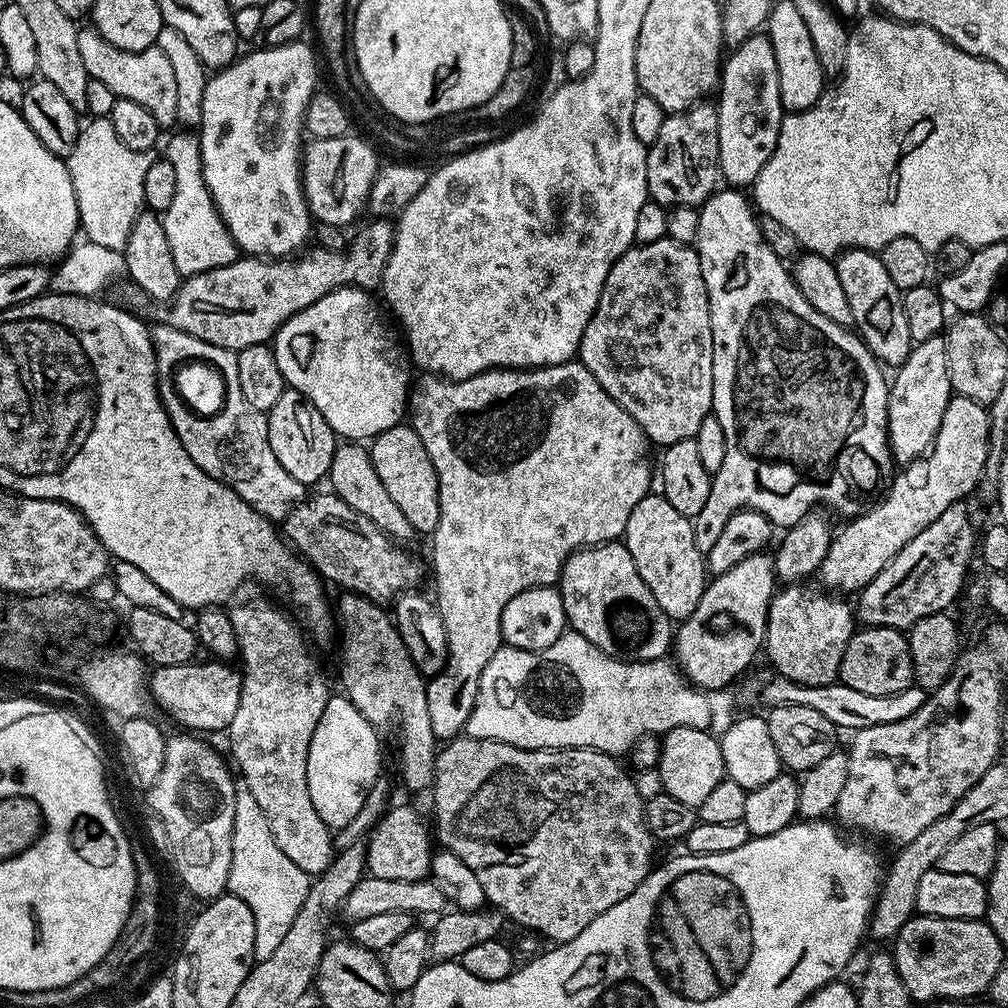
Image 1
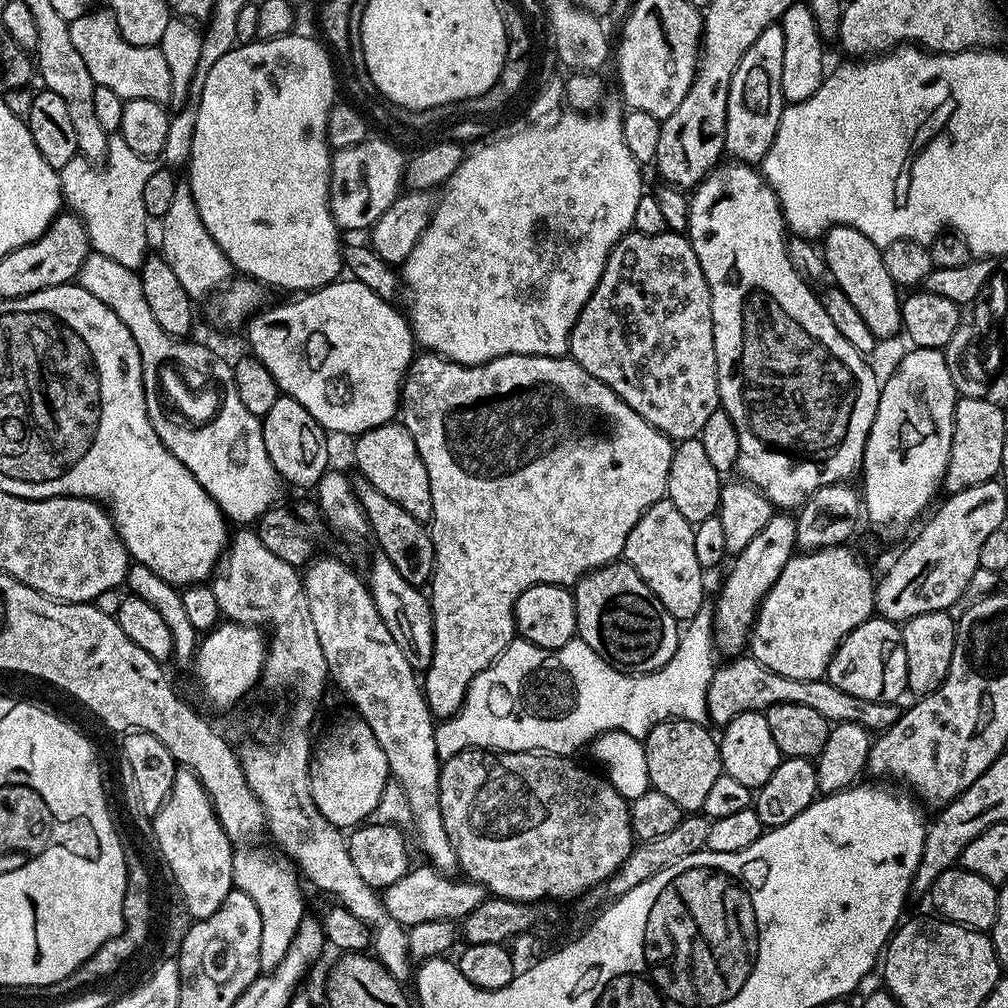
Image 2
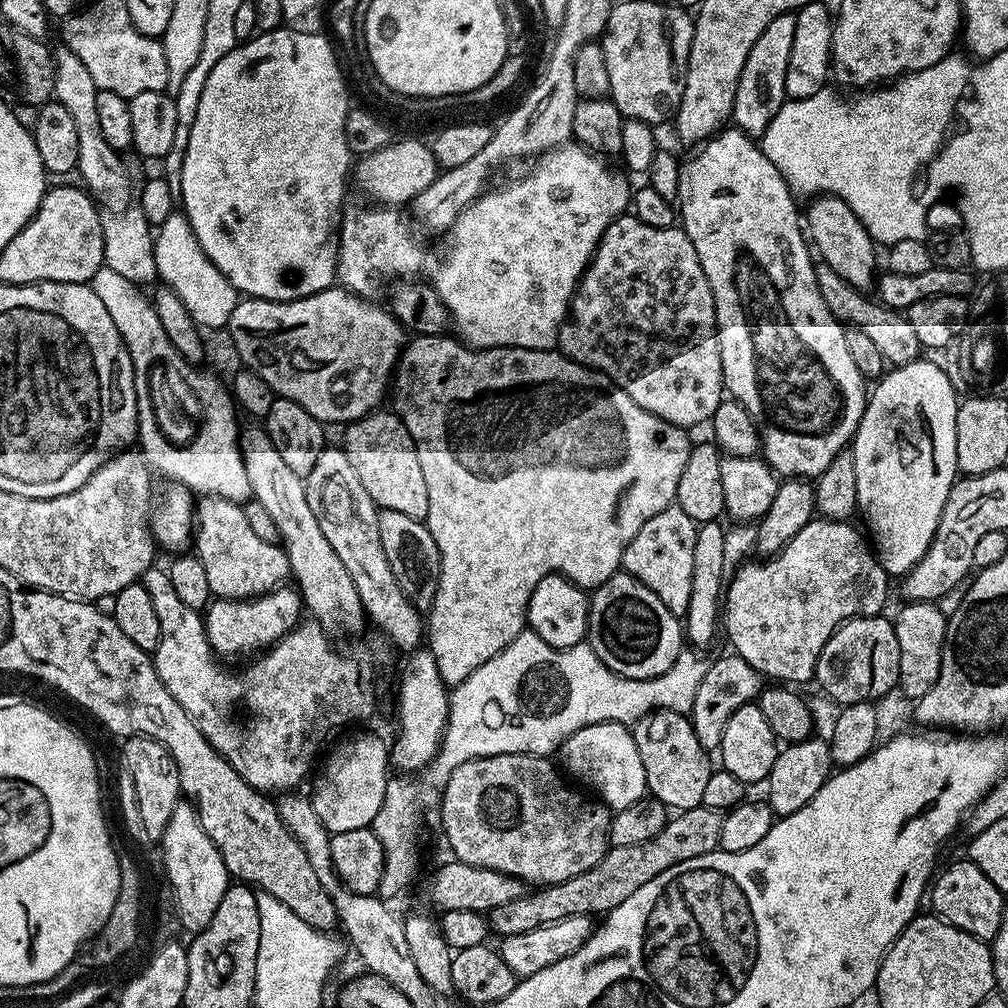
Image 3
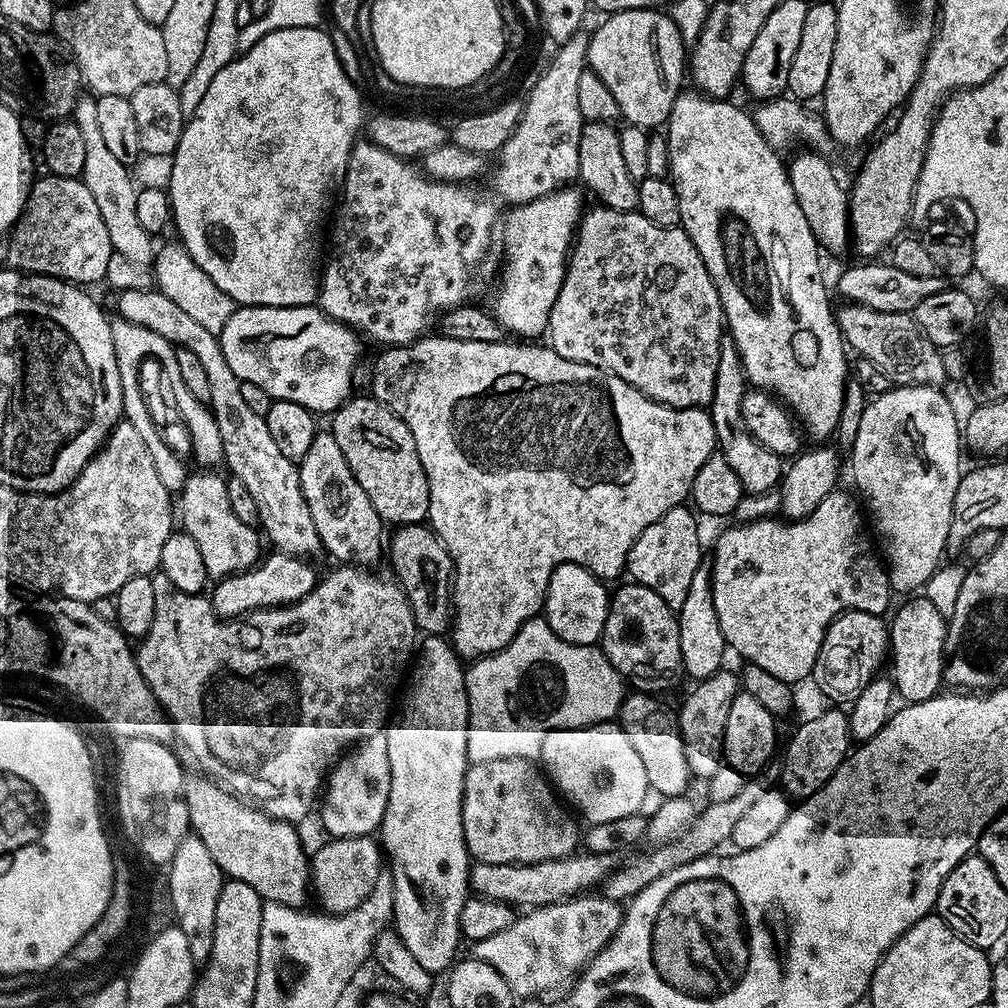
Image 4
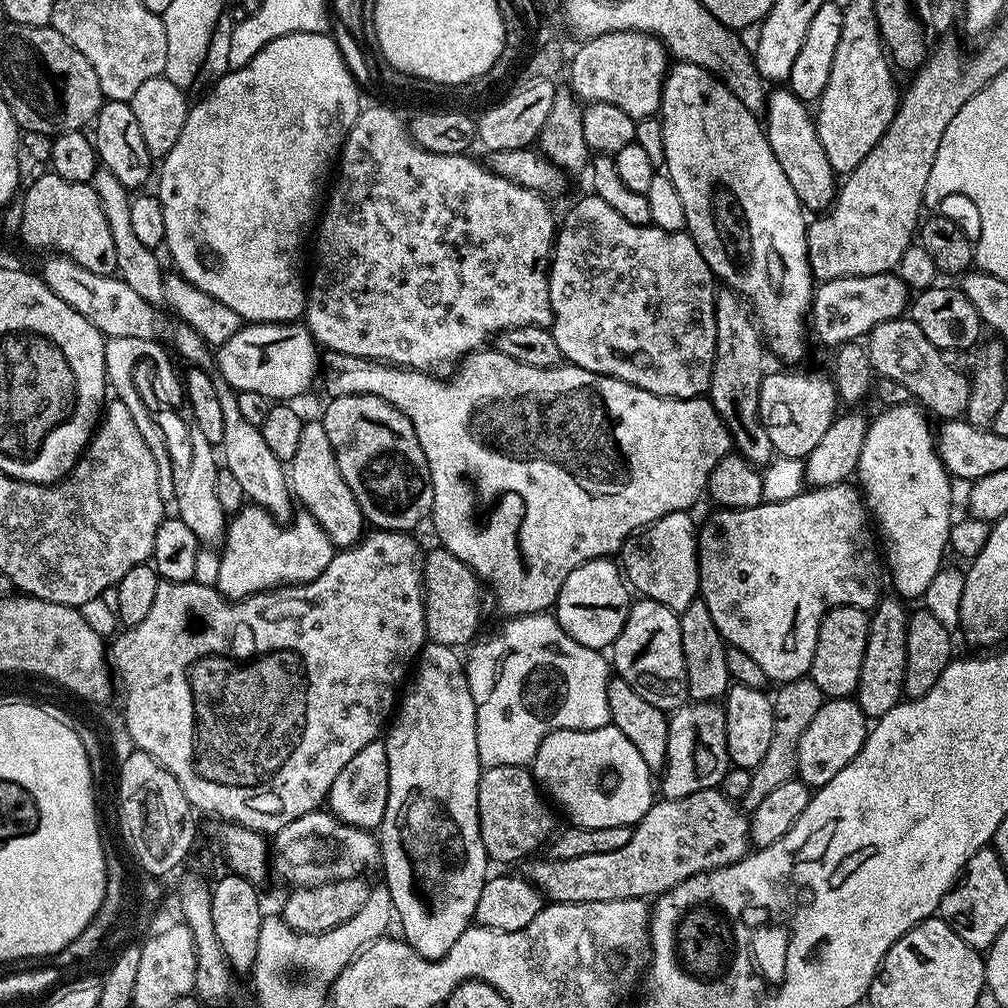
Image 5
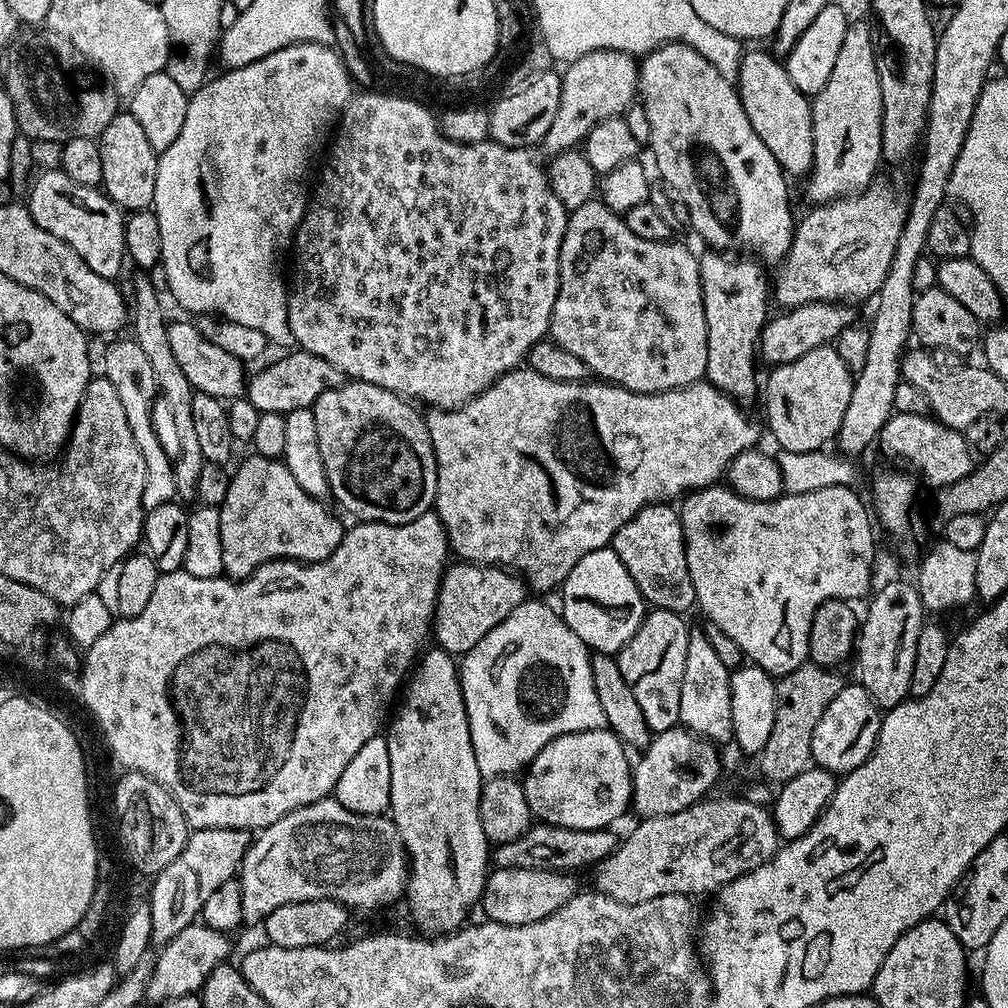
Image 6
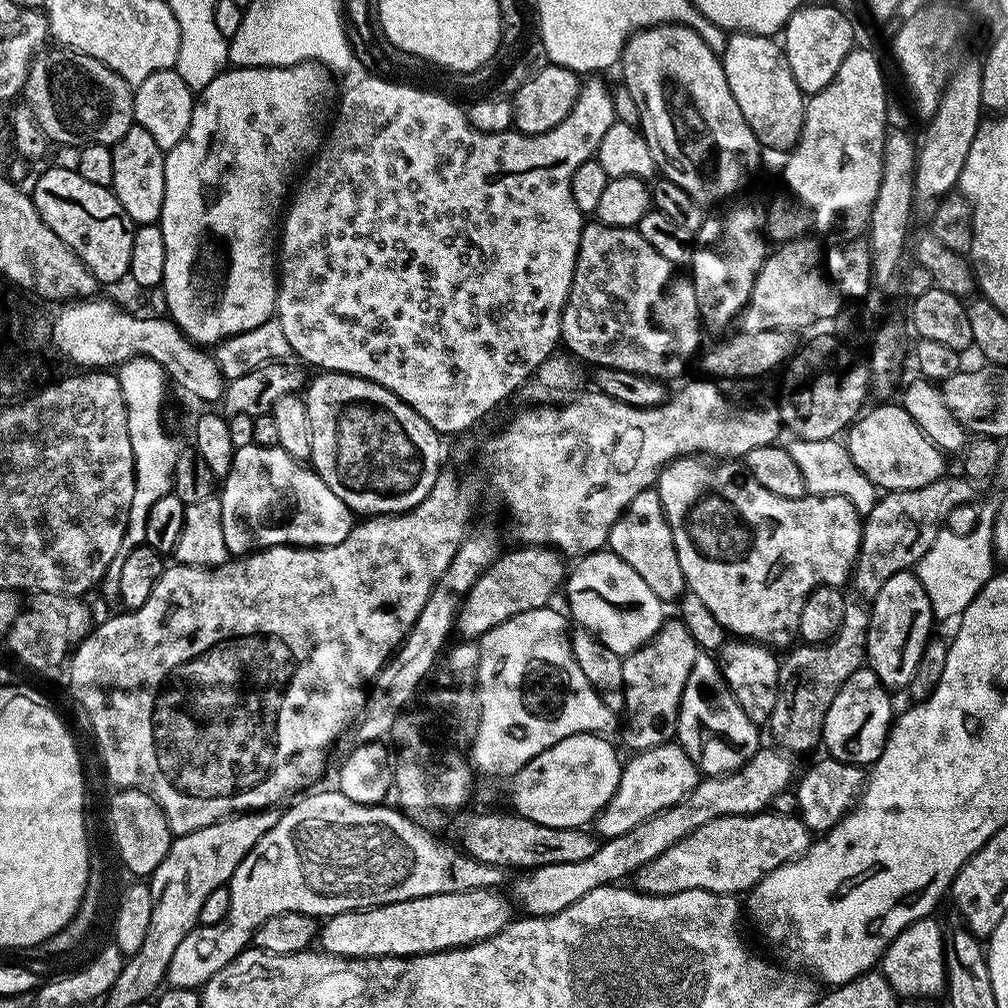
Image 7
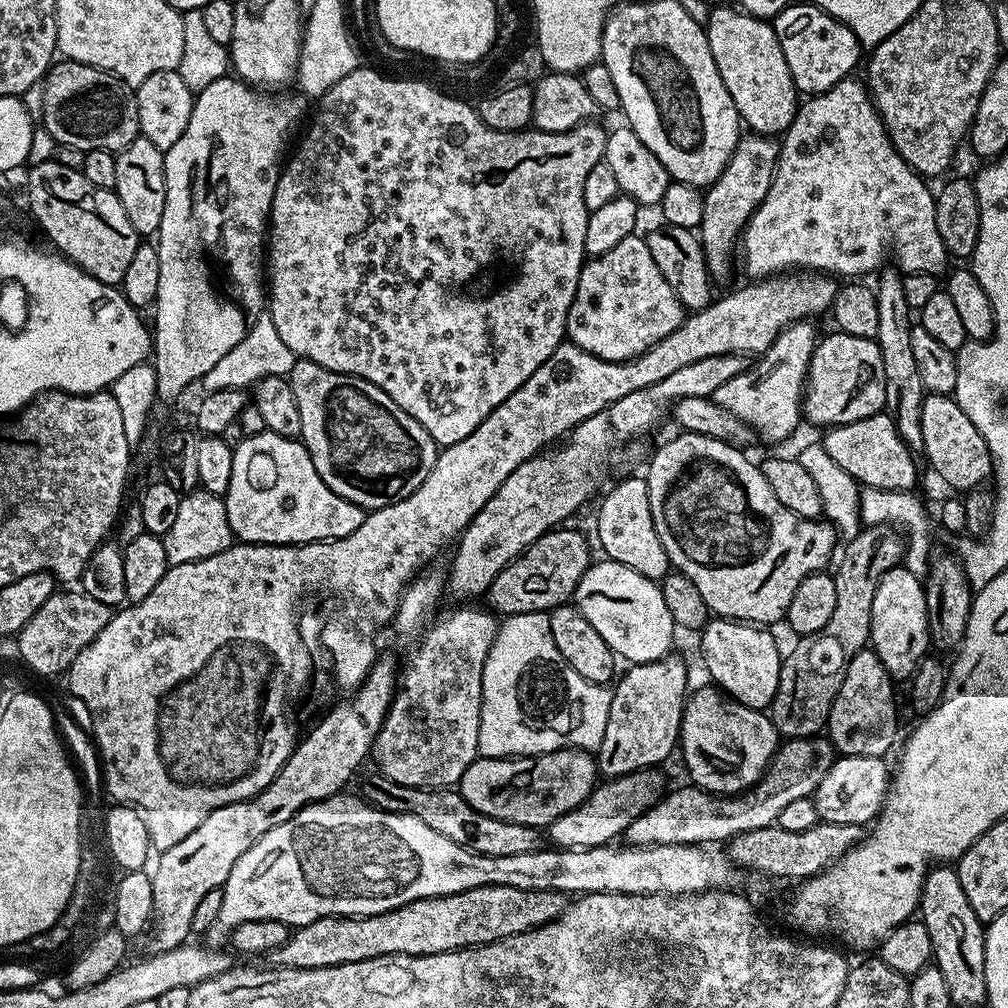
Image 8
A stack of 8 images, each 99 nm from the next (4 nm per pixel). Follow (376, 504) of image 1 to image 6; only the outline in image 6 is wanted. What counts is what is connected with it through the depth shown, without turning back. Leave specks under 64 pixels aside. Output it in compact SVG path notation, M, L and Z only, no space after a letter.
M452 562L445 567L436 595L436 611L432 613L430 636L435 647L462 658L498 622L502 622L526 599L526 585L521 577L500 566L485 566L471 562Z

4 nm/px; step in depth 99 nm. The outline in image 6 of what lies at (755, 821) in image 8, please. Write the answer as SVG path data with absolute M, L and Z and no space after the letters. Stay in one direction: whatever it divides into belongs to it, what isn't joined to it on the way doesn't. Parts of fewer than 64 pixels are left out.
M496 868L489 871L488 881L484 883L484 895L482 897L482 909L489 921L493 924L505 924L506 926L526 926L530 922L538 922L554 910L562 910L570 898L578 895L575 875L567 872L547 872L546 870L526 870L525 868Z

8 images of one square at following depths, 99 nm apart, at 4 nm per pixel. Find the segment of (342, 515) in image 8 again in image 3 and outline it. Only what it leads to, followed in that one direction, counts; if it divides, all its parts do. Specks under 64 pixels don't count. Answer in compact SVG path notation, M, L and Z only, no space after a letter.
M281 586L265 596L258 596L250 600L222 600L213 599L209 603L204 617L204 632L212 651L217 657L244 656L247 652L259 653L282 639L301 623L302 597L295 587Z

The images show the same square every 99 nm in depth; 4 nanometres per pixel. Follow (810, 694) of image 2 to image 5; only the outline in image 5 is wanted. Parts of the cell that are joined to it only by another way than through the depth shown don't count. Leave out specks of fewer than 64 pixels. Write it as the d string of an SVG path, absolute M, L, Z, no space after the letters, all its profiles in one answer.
M689 702L671 713L668 721L668 760L658 780L658 792L663 799L677 800L707 788L719 789L729 769L726 718L719 703Z

